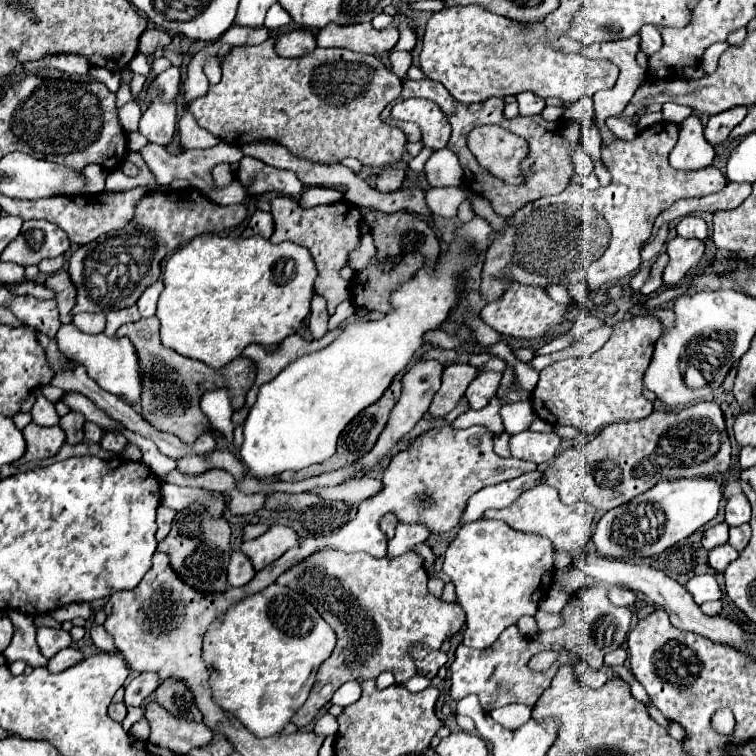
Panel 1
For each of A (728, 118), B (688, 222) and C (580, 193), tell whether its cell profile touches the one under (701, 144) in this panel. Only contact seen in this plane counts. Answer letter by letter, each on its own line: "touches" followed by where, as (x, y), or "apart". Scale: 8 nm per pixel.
A: touches (706, 138)
B: apart
C: touches (675, 167)

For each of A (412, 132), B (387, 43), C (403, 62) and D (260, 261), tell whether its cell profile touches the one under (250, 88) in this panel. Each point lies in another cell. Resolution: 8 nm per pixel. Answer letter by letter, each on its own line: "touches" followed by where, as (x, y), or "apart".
A: touches (401, 130)
B: touches (349, 49)
C: touches (396, 74)
D: apart

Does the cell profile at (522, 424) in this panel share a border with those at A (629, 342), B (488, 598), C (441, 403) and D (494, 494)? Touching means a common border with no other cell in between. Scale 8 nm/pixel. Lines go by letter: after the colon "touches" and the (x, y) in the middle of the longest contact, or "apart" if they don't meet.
A: touches (533, 408)
B: apart
C: apart
D: apart

